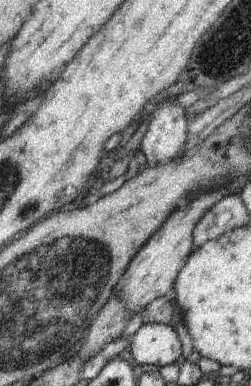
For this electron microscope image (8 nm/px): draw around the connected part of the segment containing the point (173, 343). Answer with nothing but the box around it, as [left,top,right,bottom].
[130,323,182,368]

